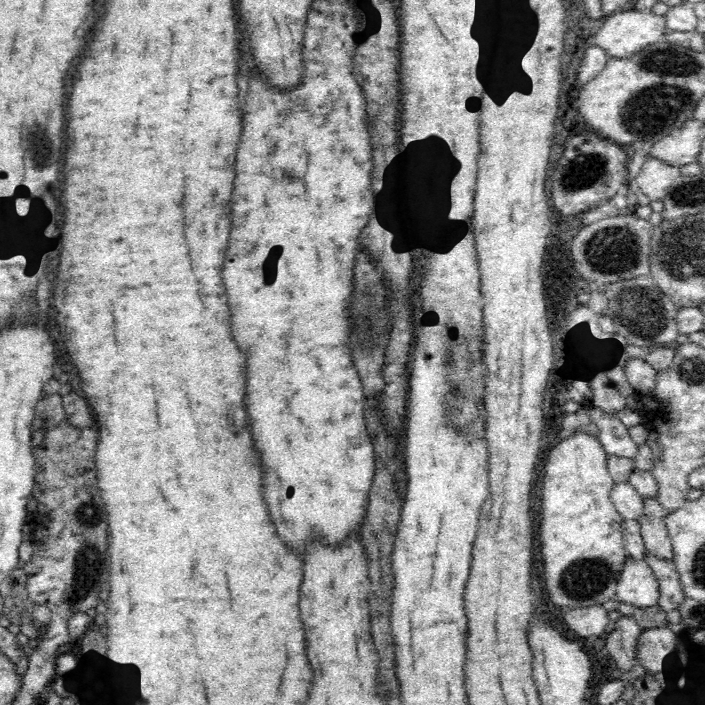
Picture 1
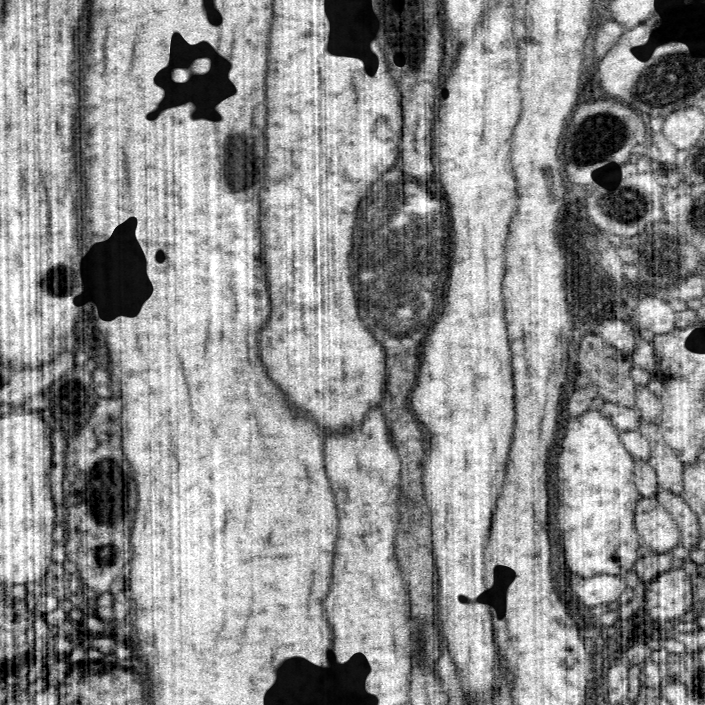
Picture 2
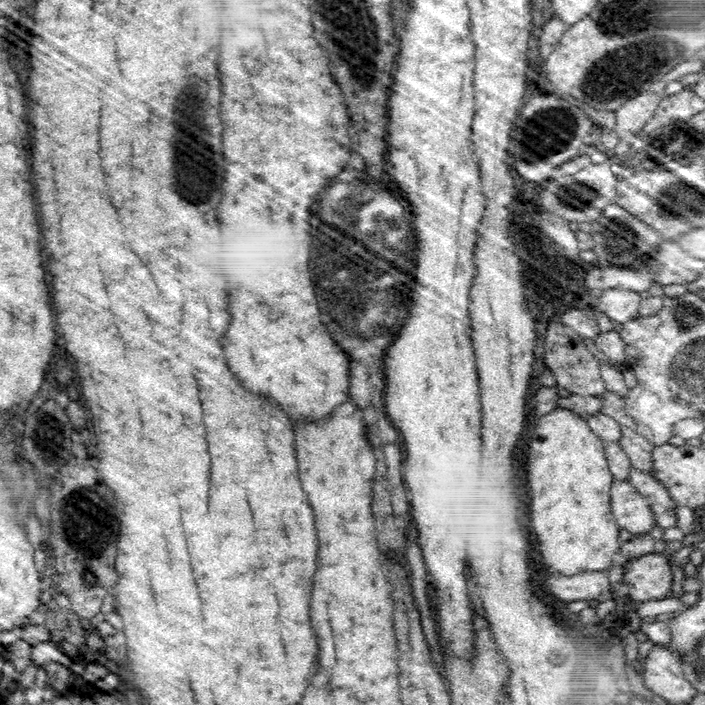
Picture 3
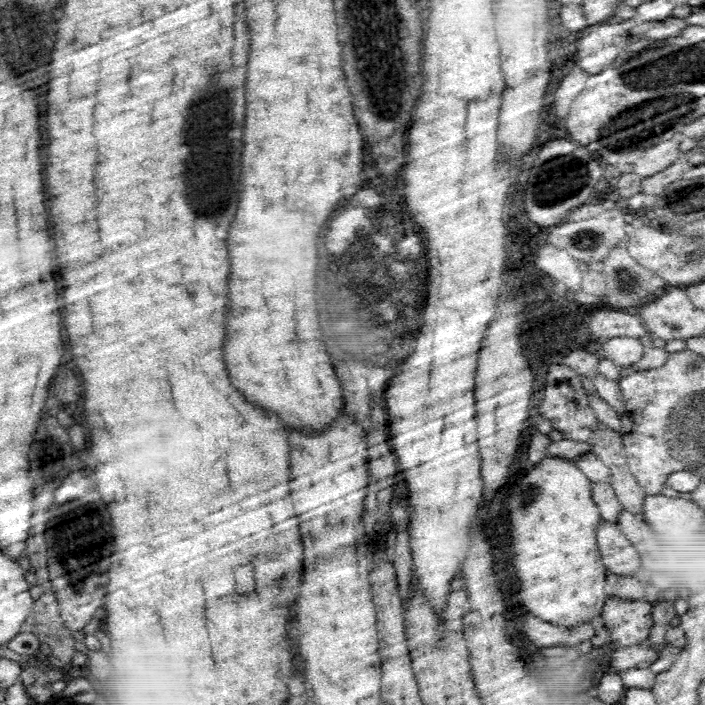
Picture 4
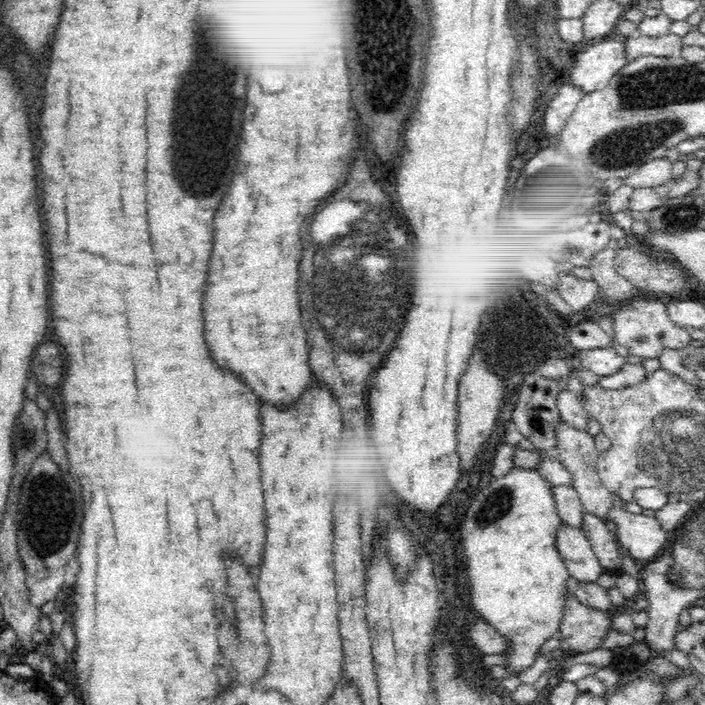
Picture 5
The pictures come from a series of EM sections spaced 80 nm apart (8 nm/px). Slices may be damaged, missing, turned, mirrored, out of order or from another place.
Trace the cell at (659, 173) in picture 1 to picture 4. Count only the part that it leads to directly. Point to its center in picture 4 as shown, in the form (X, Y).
(661, 157)

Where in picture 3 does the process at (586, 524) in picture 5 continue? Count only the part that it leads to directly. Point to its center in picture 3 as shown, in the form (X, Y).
(663, 507)

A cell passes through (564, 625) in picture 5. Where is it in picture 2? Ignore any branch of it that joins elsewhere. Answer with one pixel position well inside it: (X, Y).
(667, 598)

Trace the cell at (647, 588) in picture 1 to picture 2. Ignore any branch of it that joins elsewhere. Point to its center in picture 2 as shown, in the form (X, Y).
(659, 531)

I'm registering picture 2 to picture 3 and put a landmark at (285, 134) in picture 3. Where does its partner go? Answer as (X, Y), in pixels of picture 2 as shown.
(331, 122)

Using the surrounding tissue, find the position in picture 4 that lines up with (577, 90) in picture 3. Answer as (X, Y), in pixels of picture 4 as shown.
(597, 137)

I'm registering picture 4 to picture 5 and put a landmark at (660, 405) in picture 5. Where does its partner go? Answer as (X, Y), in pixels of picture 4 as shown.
(683, 387)

